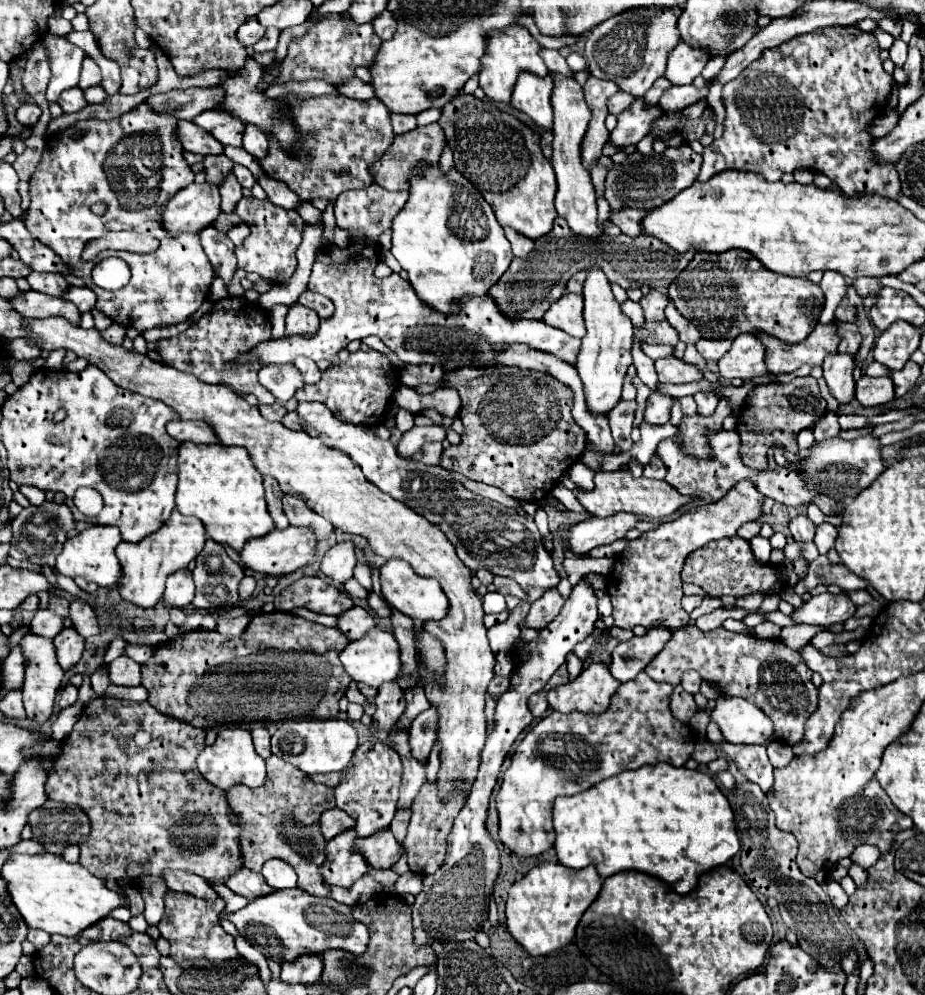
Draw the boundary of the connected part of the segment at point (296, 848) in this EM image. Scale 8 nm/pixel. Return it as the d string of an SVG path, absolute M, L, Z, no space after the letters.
M276 755L266 759L266 783L258 787L258 793L248 793L246 785L230 787L226 791L230 809L240 817L240 855L242 863L250 871L260 871L262 865L278 857L290 863L298 873L298 887L310 895L324 897L326 887L318 879L318 867L322 865L322 851L326 841L318 831L318 819L326 809L334 805L334 791L326 785L312 783L302 771L290 767L290 763L278 759Z

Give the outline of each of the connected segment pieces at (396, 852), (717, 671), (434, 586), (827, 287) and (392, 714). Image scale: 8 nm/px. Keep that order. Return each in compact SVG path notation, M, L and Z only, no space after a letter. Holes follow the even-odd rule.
M390 829L370 835L370 839L354 839L354 851L360 853L372 869L390 869L402 855Z
M696 625L682 627L672 633L664 649L648 663L646 673L652 679L678 685L684 671L698 671L702 679L716 685L722 693L732 693L758 705L774 723L776 737L788 745L796 745L804 735L806 715L810 717L818 707L818 689L812 683L812 671L802 663L798 651L780 641L756 639L746 633L732 633L724 627L714 631L700 631ZM780 709L808 709L808 711L780 711Z
M390 559L386 565L380 567L380 581L382 581L382 593L386 597L386 601L396 607L398 611L402 611L404 615L412 617L416 623L426 623L426 621L436 621L436 619L444 619L448 615L448 597L444 595L442 587L434 581L434 579L426 579L420 575L414 575L414 571L410 571L408 563L402 563L400 559Z
M826 271L820 281L820 287L826 295L826 303L824 303L822 315L819 317L819 323L830 323L830 321L834 321L834 311L836 311L838 303L846 295L846 279L834 271Z
M396 681L382 683L378 687L378 695L376 695L374 729L386 729L386 731L390 731L390 727L400 719L404 707L406 707L404 693L398 687L398 683Z

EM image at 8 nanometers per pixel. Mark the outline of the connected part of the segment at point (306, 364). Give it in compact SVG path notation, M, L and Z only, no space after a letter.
M298 357L298 359L294 361L294 365L296 365L296 369L302 373L302 377L304 377L306 383L318 383L318 379L320 379L320 369L316 367L316 363L314 363L312 359Z

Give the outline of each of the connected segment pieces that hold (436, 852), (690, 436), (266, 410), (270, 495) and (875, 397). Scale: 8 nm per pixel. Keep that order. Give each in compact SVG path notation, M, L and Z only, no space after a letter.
M426 783L422 787L422 791L416 795L414 799L414 813L410 817L410 827L408 827L408 835L406 835L406 851L408 851L408 865L410 871L420 873L420 875L428 875L434 873L442 863L444 863L444 855L446 855L446 837L452 829L452 823L456 819L456 815L460 813L462 803L458 803L458 799L454 799L454 803L438 803L436 799L436 791L434 785Z
M720 399L718 409L710 417L702 417L698 413L692 417L684 415L682 421L678 423L682 451L696 459L712 459L712 447L708 445L706 433L720 431L724 417L728 417L730 413L732 413L730 403L726 399Z
M274 403L274 405L258 405L258 411L268 421L282 421L282 417L286 415L286 409L280 403Z
M266 475L264 477L264 489L266 489L266 503L268 503L268 511L270 515L274 517L276 521L276 529L286 529L288 527L288 519L284 515L284 509L282 509L282 489L278 487L276 479Z
M866 377L856 381L856 399L862 407L876 407L894 399L894 385L890 377Z

